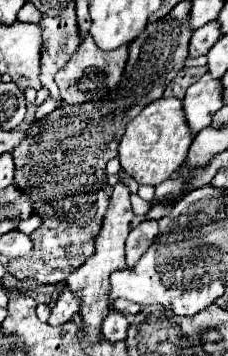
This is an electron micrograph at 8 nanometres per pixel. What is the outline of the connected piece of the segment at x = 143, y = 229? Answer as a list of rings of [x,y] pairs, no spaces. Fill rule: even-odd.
[[[143,221],[135,229],[131,229],[125,245],[129,267],[133,267],[139,261],[139,257],[149,249],[155,235],[157,235],[157,221]]]

